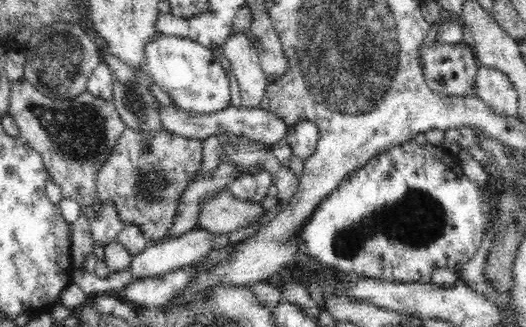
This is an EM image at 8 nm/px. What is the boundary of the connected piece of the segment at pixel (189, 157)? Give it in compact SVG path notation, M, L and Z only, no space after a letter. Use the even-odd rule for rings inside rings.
M126 127L98 171L97 202L113 202L124 226L135 224L148 242L164 240L174 224L182 192L198 178L204 159L202 142L202 139L174 135L166 129L150 137L150 133Z

